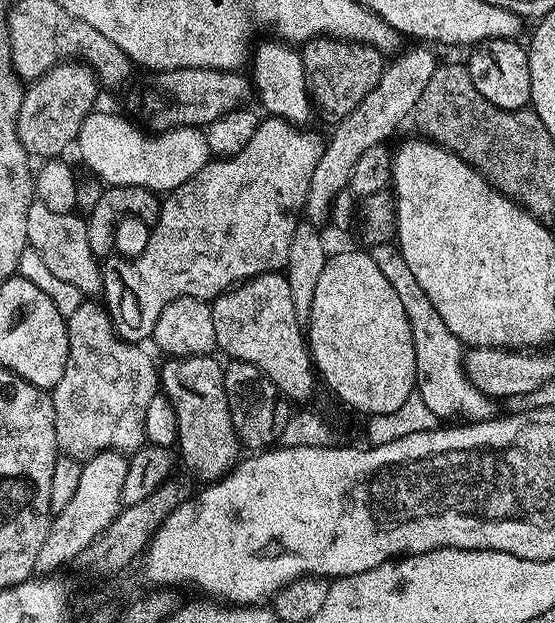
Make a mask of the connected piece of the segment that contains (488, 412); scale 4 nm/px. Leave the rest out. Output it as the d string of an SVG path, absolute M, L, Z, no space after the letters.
M389 243L376 245L369 250L371 259L384 271L384 279L392 283L400 304L404 306L404 315L408 315L408 323L412 327L412 343L416 351L416 367L418 380L416 382L417 396L422 396L422 405L434 417L443 417L443 422L450 423L455 417L458 423L477 423L489 421L495 416L495 402L481 393L466 374L464 364L464 346L462 342L454 345L458 338L448 331L448 323L440 319L440 311L432 307L432 299L420 287L416 275L412 275L408 263L404 263L404 255L399 251L397 244Z

